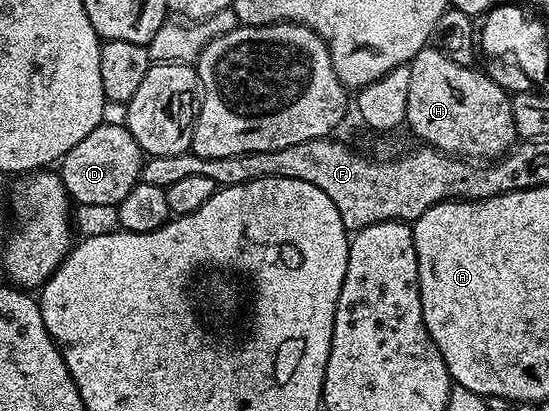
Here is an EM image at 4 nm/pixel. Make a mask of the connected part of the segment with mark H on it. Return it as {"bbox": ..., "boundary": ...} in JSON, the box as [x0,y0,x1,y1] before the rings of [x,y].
{"bbox":[406,47,517,159],"boundary":[[[434,47],[422,49],[411,62],[409,62],[411,70],[409,71],[409,107],[407,108],[406,128],[411,128],[417,136],[420,137],[424,146],[432,149],[439,149],[443,153],[449,153],[456,157],[466,157],[468,159],[498,159],[504,153],[508,153],[516,144],[517,134],[515,124],[513,123],[513,111],[511,110],[511,97],[506,93],[497,82],[491,77],[486,77],[483,73],[478,73],[478,68],[470,65],[462,65],[461,63],[453,63],[453,59],[449,59],[441,50]]]}

